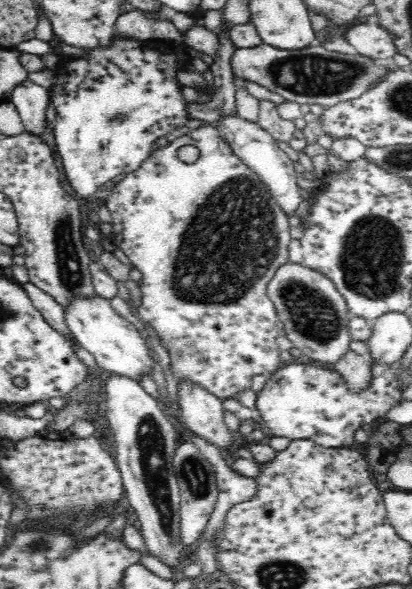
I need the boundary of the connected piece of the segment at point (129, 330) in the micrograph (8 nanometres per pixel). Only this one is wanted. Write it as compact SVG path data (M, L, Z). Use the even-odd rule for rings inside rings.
M73 294L64 307L64 322L70 335L96 359L98 367L141 381L143 375L153 375L153 358L137 328L113 310L110 301L99 294Z

